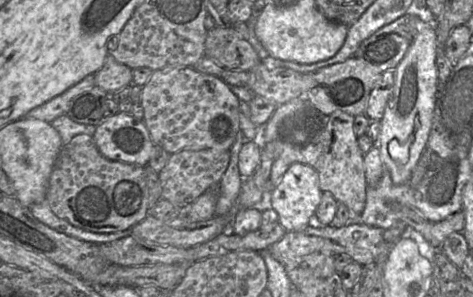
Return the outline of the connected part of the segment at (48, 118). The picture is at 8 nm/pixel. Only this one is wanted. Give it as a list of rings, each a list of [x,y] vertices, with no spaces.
[[[95,74],[85,76],[80,82],[44,104],[30,110],[24,117],[51,123],[57,117],[66,114],[70,101],[84,90],[95,85]]]

